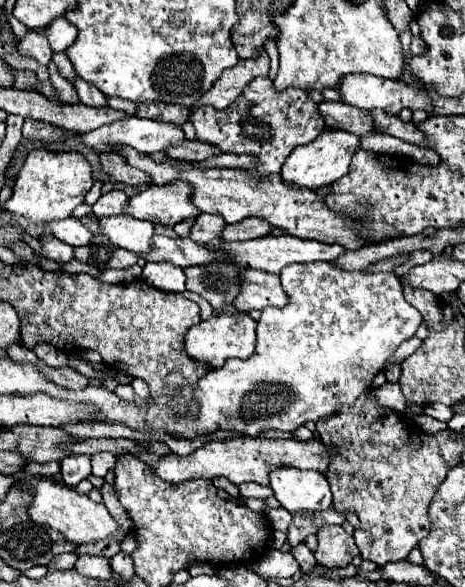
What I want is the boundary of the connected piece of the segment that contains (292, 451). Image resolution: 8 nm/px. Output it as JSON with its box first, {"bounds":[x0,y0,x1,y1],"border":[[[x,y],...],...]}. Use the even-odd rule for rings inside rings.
{"bounds":[153,438,333,486],"border":[[[229,438],[225,442],[207,442],[199,450],[191,452],[189,456],[177,456],[177,454],[167,454],[159,460],[159,464],[153,468],[153,472],[163,478],[165,482],[179,484],[185,480],[195,480],[195,478],[215,478],[215,476],[225,476],[233,484],[241,484],[247,480],[253,480],[257,484],[269,486],[269,472],[273,468],[281,466],[293,466],[293,468],[303,468],[303,470],[317,470],[321,474],[329,474],[329,464],[331,464],[331,454],[333,448],[329,448],[325,442],[311,438],[309,442],[301,442],[295,438],[289,440],[267,440],[267,438]]]}

